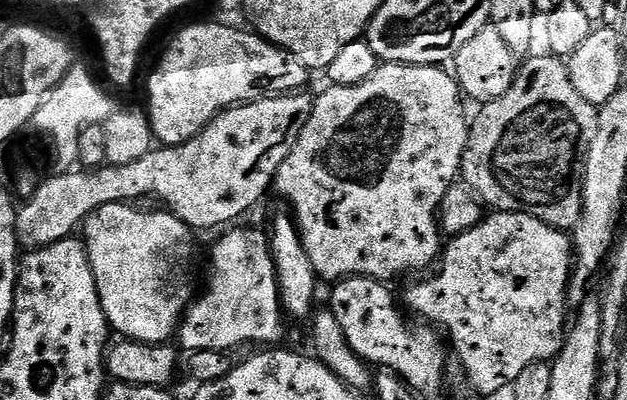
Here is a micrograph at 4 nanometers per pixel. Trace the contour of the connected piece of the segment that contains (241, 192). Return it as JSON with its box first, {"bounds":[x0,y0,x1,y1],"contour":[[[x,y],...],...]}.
{"bounds":[16,90,315,250],"contour":[[[299,90],[289,94],[279,94],[276,96],[263,96],[257,100],[251,100],[245,104],[240,104],[232,108],[227,108],[225,112],[218,113],[208,126],[204,126],[204,130],[200,134],[196,134],[196,138],[192,138],[188,142],[184,142],[175,148],[168,148],[165,146],[155,147],[150,152],[144,154],[142,158],[136,160],[128,165],[101,166],[93,170],[77,170],[78,172],[62,172],[59,176],[50,176],[41,181],[38,189],[31,196],[25,197],[26,204],[17,209],[18,217],[16,218],[16,234],[18,235],[18,243],[23,249],[33,250],[36,248],[46,248],[50,244],[55,244],[61,240],[73,237],[75,235],[74,227],[81,225],[87,216],[90,216],[100,206],[108,206],[109,204],[116,204],[119,202],[138,202],[141,196],[155,196],[158,200],[163,200],[165,207],[173,212],[175,216],[179,216],[190,229],[199,230],[198,228],[218,228],[223,226],[230,226],[235,223],[237,216],[242,216],[262,195],[267,191],[271,191],[274,175],[280,170],[280,166],[284,162],[284,158],[288,158],[288,154],[292,150],[294,141],[298,139],[298,130],[305,124],[306,119],[310,117],[310,111],[314,108],[315,97],[309,96],[309,91]]]}

